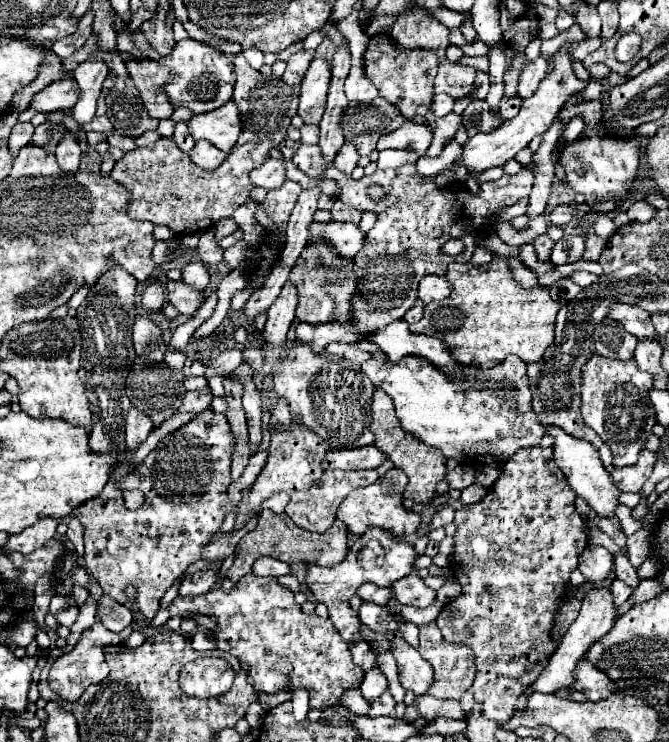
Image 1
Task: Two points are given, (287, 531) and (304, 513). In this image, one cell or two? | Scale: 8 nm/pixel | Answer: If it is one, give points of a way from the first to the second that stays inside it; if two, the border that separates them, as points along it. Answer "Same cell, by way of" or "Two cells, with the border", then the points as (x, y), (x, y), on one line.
Two cells, with the border (286, 512), (296, 526), (310, 532), (327, 532), (333, 527), (337, 519)

